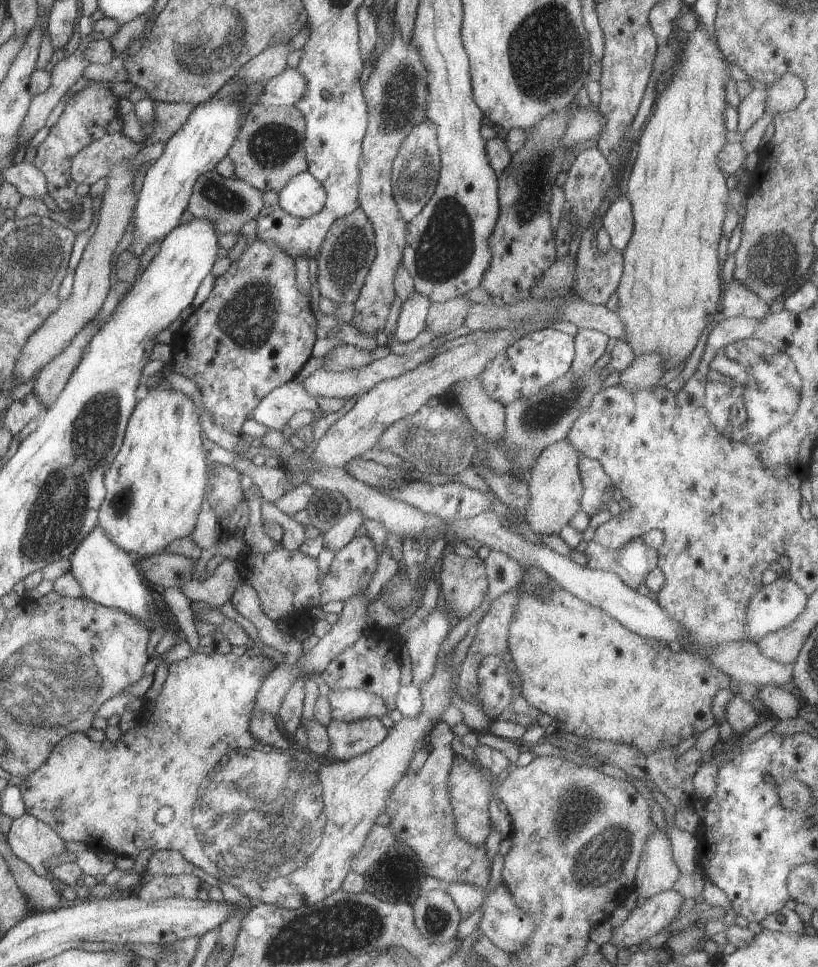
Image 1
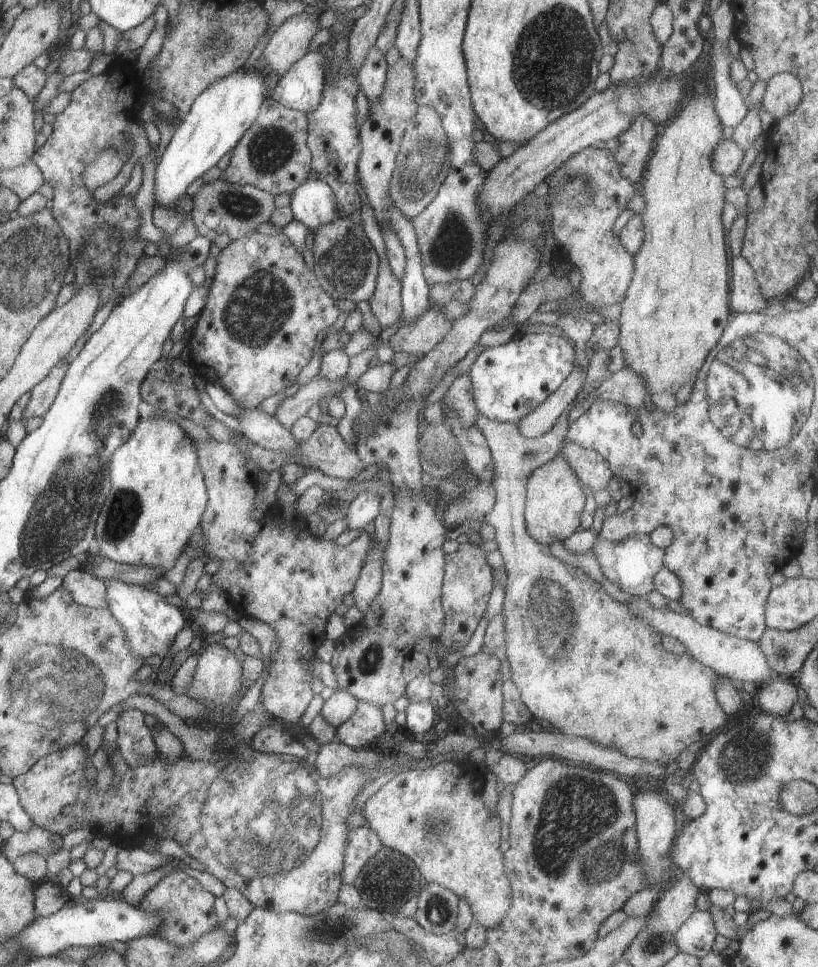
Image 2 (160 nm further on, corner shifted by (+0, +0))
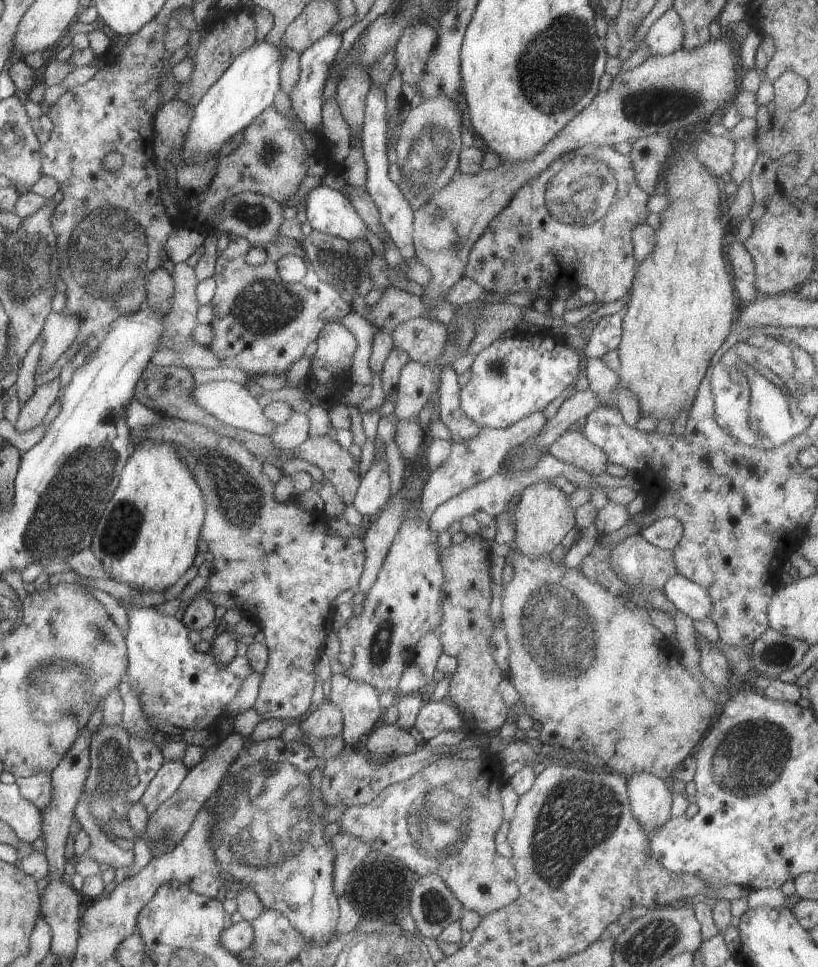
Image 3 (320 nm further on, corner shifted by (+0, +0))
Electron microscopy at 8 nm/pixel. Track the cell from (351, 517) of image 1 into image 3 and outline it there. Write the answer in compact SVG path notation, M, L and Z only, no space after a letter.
M386 454L384 459L373 462L361 478L353 505L367 521L375 519L390 498L390 477Z

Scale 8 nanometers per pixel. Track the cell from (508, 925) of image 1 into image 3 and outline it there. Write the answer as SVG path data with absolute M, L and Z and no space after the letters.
M484 751L477 759L442 756L410 778L392 783L370 804L348 807L337 818L340 832L363 840L374 851L403 862L420 877L438 874L464 907L481 917L514 902L519 895L517 874L510 859L496 851L494 837L503 821L500 789L506 784L497 754Z

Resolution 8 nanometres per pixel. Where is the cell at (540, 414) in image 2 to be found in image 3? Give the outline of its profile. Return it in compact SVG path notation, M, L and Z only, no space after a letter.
M534 413L507 429L482 427L480 432L472 438L462 442L451 442L451 452L445 462L426 475L426 481L423 484L419 503L417 504L419 518L422 521L428 521L436 508L443 502L450 500L450 498L460 494L472 485L490 478L494 473L498 473L504 458L513 449L526 444L528 439L535 437L546 423L547 419L543 413Z

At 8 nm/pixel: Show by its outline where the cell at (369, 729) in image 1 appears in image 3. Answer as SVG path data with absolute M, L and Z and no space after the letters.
M332 674L329 699L343 712L343 733L346 745L354 746L376 723L382 721L381 695L377 688L346 675Z

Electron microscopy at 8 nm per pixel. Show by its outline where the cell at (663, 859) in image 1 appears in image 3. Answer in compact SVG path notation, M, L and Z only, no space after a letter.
M637 772L627 779L627 795L632 814L650 834L670 819L670 782L651 772Z

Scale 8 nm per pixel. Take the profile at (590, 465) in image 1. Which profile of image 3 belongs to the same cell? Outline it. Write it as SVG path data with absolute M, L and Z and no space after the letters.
M577 427L564 429L558 440L547 447L547 452L593 475L606 471L606 453L591 443Z

